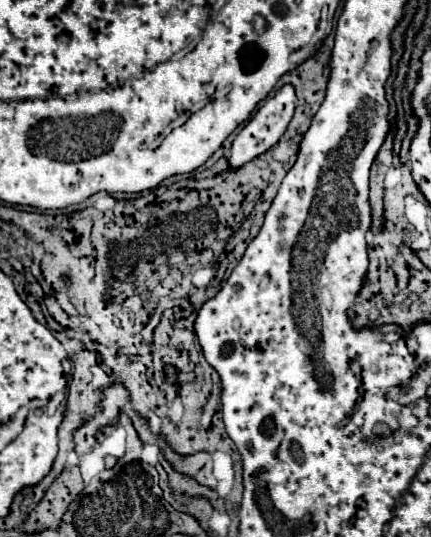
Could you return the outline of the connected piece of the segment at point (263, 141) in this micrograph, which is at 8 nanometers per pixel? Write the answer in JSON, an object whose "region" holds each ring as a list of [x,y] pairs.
{"region":[[[283,85],[273,97],[269,97],[263,107],[253,115],[253,119],[237,133],[233,145],[231,145],[231,151],[227,155],[227,163],[229,163],[229,169],[239,169],[243,167],[245,163],[253,161],[255,157],[259,157],[261,153],[265,153],[267,149],[271,149],[279,139],[281,135],[285,133],[291,117],[293,117],[293,109],[295,109],[297,103],[297,97],[293,87],[291,85]]]}

